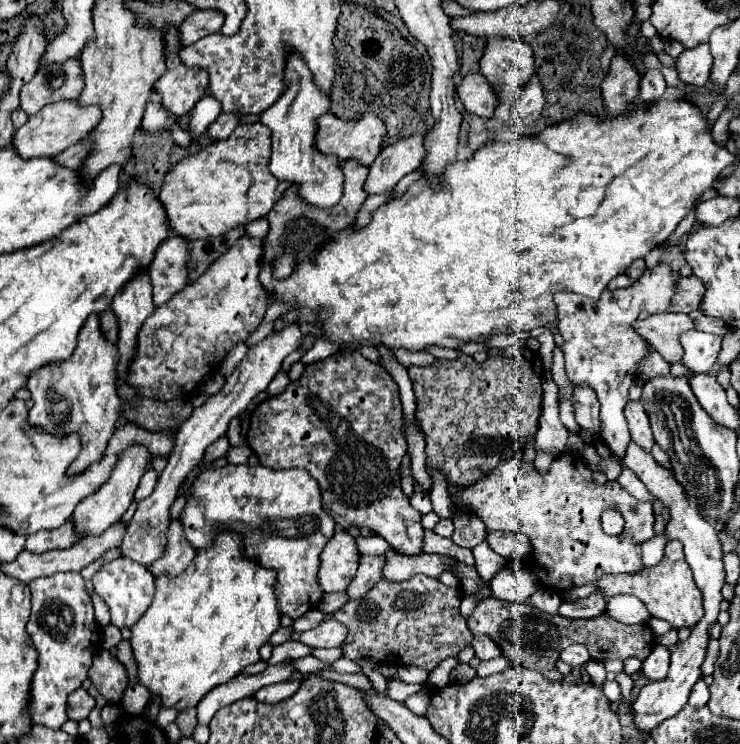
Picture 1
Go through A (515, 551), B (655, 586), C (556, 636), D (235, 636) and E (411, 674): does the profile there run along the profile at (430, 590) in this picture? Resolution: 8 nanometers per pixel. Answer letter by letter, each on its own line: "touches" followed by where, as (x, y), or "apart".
A: apart
B: apart
C: touches (468, 627)
D: apart
E: touches (414, 665)

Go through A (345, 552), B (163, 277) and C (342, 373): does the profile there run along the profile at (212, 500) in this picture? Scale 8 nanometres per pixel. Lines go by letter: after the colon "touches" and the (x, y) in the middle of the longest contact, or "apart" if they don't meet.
A: touches (319, 561)
B: apart
C: touches (314, 480)

